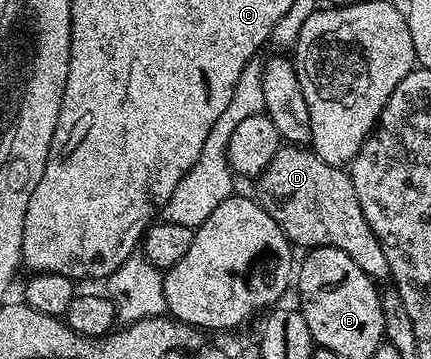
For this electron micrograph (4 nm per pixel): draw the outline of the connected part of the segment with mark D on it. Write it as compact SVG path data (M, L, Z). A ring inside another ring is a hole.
M281 145L274 153L274 161L258 176L258 183L259 203L278 221L289 243L303 249L333 247L346 253L373 281L389 278L386 253L382 253L378 237L374 237L366 217L362 217L358 193L354 193L351 174L344 167L322 161L307 146Z

